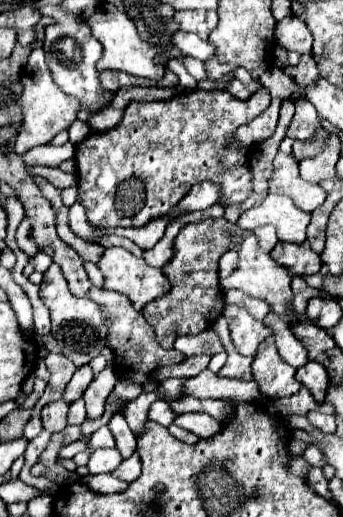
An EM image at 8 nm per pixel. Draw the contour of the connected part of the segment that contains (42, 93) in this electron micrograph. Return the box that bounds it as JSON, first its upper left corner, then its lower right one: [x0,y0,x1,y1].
[16,47,80,155]

